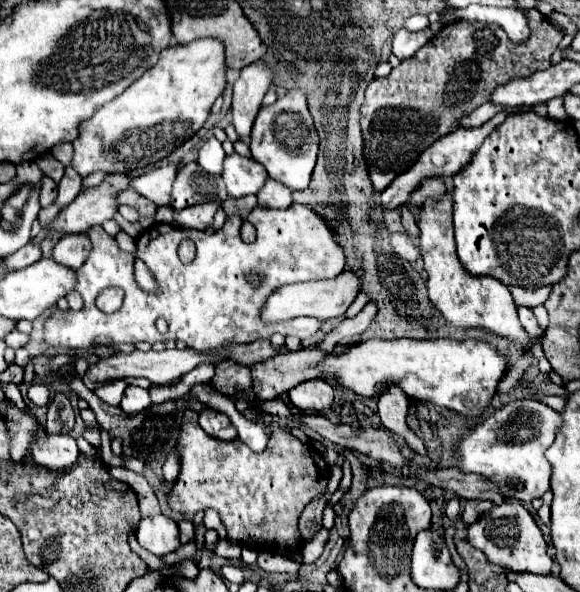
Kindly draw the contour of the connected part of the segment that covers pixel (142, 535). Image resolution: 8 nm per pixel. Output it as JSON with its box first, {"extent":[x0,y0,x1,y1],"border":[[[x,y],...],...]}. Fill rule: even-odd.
{"extent":[137,514,179,556],"border":[[[165,514],[145,516],[137,528],[137,540],[155,556],[165,556],[179,548],[177,522]]]}

